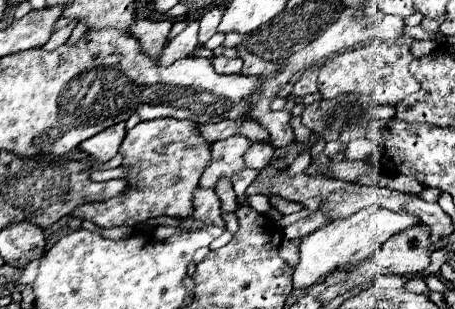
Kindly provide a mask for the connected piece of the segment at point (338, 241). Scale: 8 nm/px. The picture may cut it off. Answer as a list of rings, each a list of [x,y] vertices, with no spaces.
[[[371,205],[365,207],[357,213],[353,213],[347,219],[339,219],[339,221],[331,221],[325,227],[313,231],[311,235],[307,235],[301,245],[299,245],[299,265],[293,271],[293,287],[295,289],[307,289],[311,285],[315,285],[317,281],[321,281],[321,277],[325,277],[327,273],[333,273],[337,267],[353,267],[359,261],[371,257],[389,237],[393,237],[399,231],[405,231],[413,225],[421,223],[415,215],[407,213],[405,209],[401,211],[389,211],[381,205]]]

